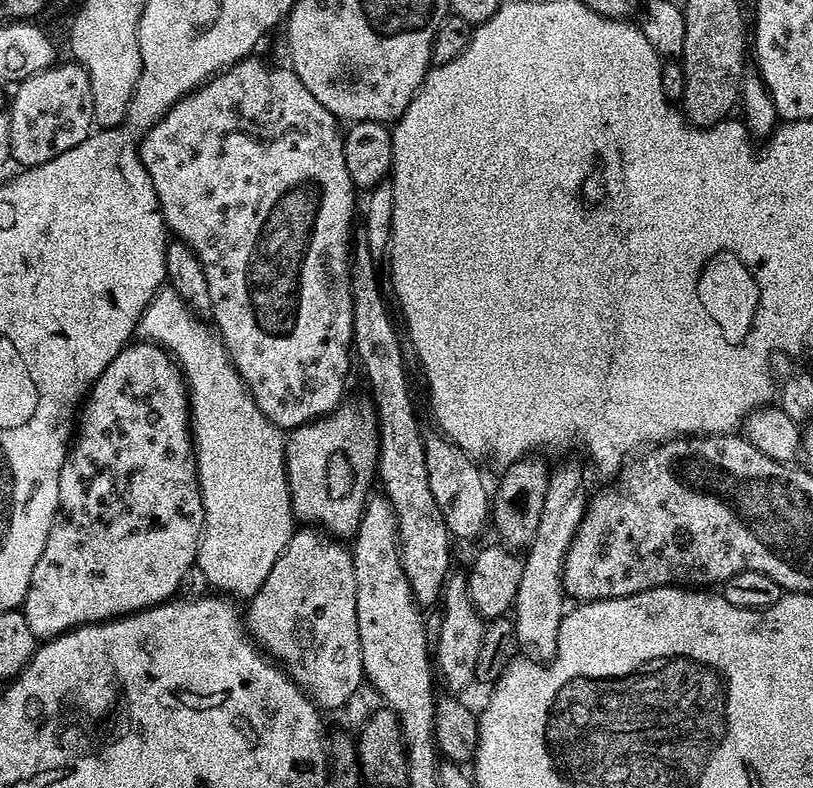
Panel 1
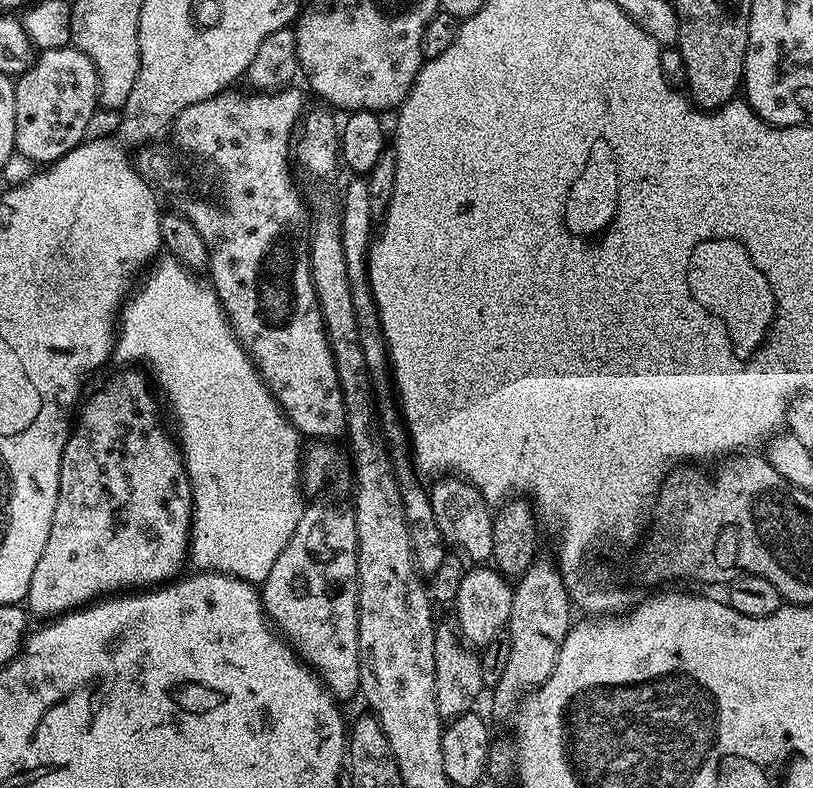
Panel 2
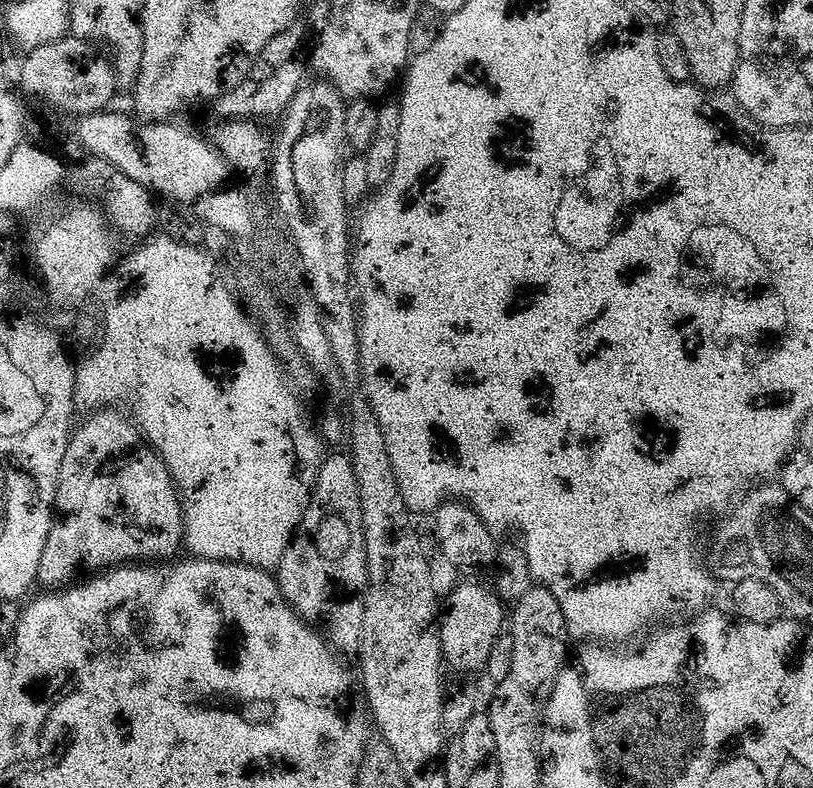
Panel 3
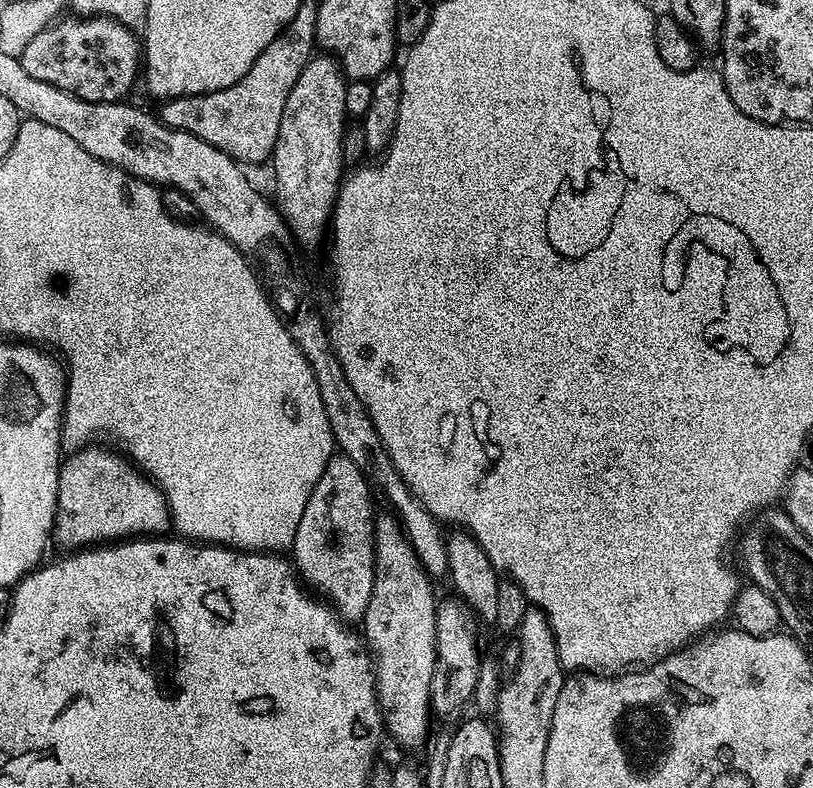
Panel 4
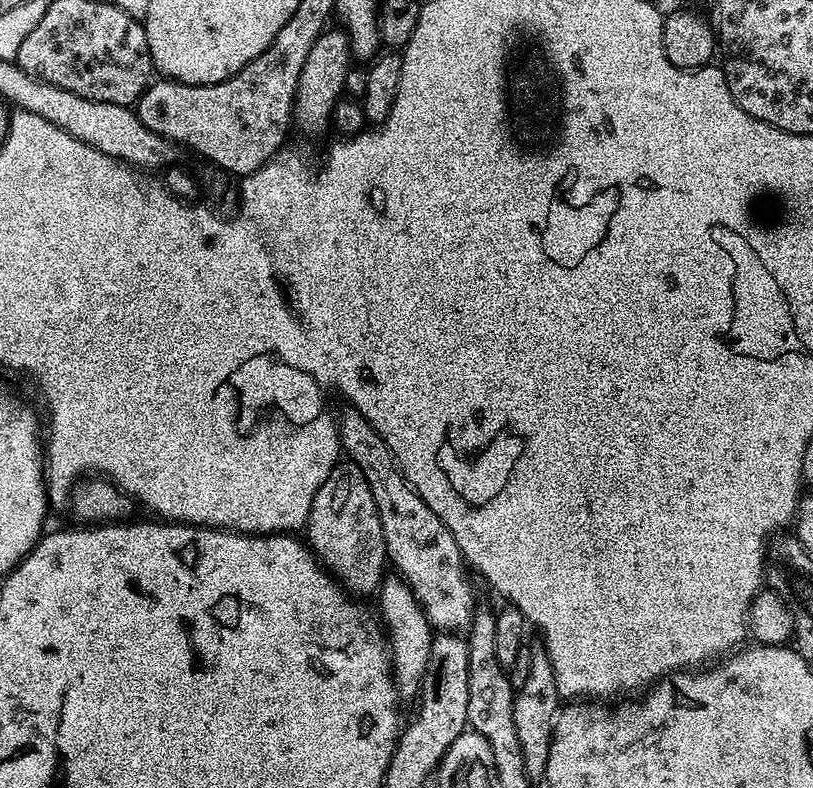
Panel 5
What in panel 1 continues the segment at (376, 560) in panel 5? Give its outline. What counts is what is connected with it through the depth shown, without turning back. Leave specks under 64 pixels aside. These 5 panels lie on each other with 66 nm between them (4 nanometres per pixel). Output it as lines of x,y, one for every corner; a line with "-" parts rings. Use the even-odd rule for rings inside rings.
304,526
299,530
293,531
292,537
288,545
282,550
282,554
274,562
274,566
270,570
270,574
266,574
266,582
262,582
262,586
247,601
248,612
246,608
246,627
249,636
253,641
275,663
283,668
284,673
295,682
297,687
304,692
305,696
321,710
327,708
340,708
356,691
359,690
360,684
365,683
364,667
362,666
362,646
358,642
358,610
356,609
356,583
354,582
354,562
352,561
351,551
347,547
344,548
339,539
333,538
323,531
313,530
311,527

